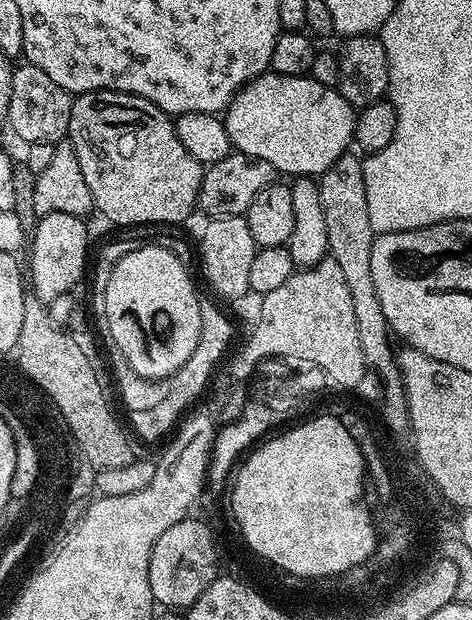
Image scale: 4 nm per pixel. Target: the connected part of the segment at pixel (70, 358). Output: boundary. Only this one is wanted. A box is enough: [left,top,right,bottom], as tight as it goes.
[20,296,136,470]

